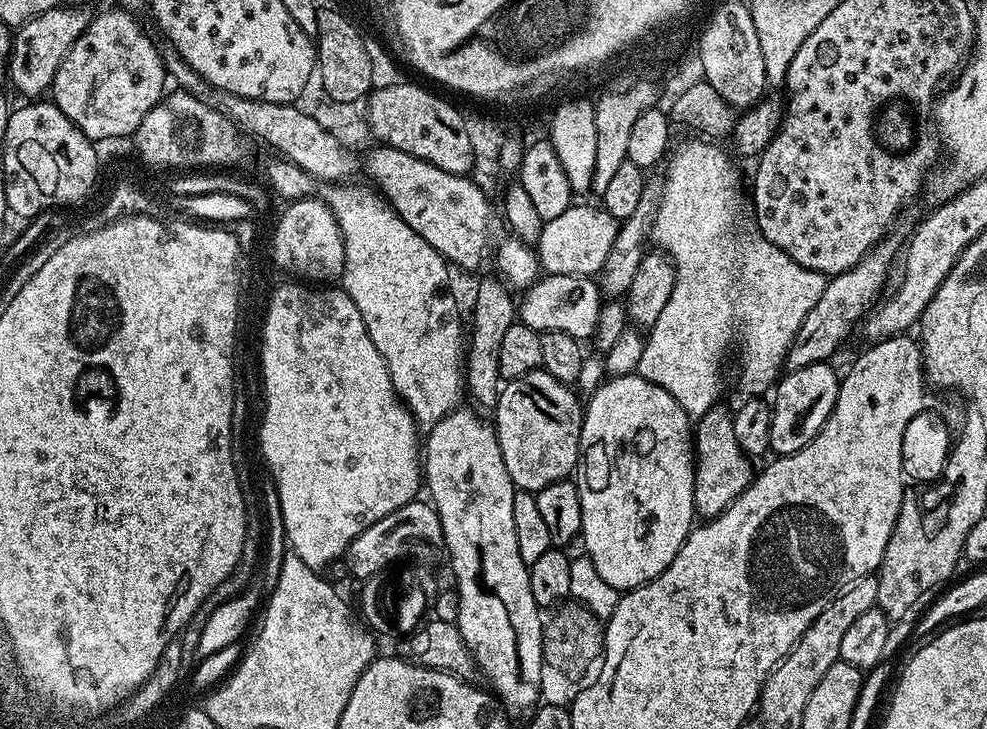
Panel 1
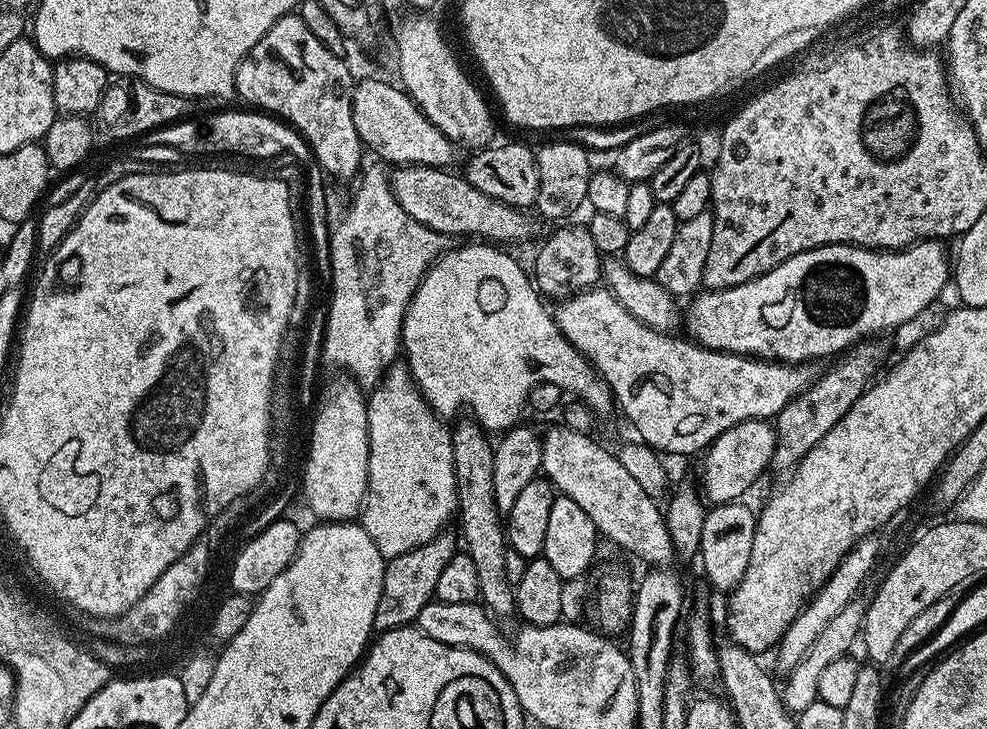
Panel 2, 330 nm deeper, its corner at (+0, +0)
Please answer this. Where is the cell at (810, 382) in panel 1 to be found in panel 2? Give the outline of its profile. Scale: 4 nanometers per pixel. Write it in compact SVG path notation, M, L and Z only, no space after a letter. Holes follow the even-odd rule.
M747 420L741 424L730 426L730 430L726 430L717 440L712 441L703 453L704 459L704 488L702 484L702 492L706 497L709 505L731 504L739 501L743 492L748 492L752 488L752 483L763 474L769 471L772 455L774 454L774 446L776 445L776 429L769 421L766 420Z

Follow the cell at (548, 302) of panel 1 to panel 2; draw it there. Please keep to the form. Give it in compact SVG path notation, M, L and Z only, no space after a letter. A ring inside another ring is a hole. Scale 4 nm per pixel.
M919 240L908 248L877 250L854 244L823 244L821 248L794 254L794 258L750 282L693 295L682 324L685 329L688 327L687 335L695 343L719 352L754 356L777 364L803 364L817 362L823 356L835 357L865 338L875 337L875 332L910 323L939 298L940 291L950 284L950 252L942 245L940 240Z

